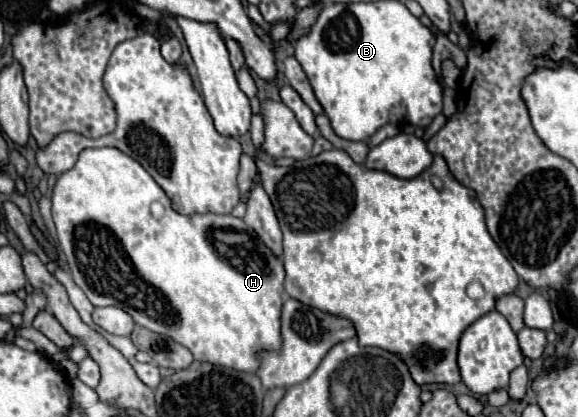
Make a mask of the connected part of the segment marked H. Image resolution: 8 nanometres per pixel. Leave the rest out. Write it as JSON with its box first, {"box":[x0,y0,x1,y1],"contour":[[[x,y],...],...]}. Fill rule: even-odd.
{"box":[51,147,285,371],"contour":[[[99,147],[99,149],[83,149],[79,153],[77,163],[73,165],[73,169],[61,173],[55,181],[55,187],[51,195],[52,217],[57,229],[57,243],[61,245],[61,251],[67,259],[67,265],[71,269],[73,281],[83,289],[83,293],[89,297],[89,301],[97,307],[105,307],[105,305],[113,305],[119,307],[123,311],[127,311],[131,315],[131,319],[135,319],[135,325],[145,327],[149,331],[161,333],[161,335],[169,335],[173,337],[177,343],[185,345],[193,357],[197,361],[207,361],[213,365],[223,365],[223,367],[231,367],[237,371],[257,371],[259,367],[259,359],[257,359],[257,351],[273,351],[281,347],[281,295],[283,295],[283,279],[285,279],[285,271],[283,271],[283,263],[271,253],[271,249],[255,235],[255,231],[251,231],[251,227],[245,225],[243,219],[237,219],[233,215],[215,215],[215,213],[203,213],[203,215],[179,215],[173,207],[171,207],[171,199],[165,195],[165,191],[155,183],[155,179],[129,155],[121,153],[115,147]]]}

